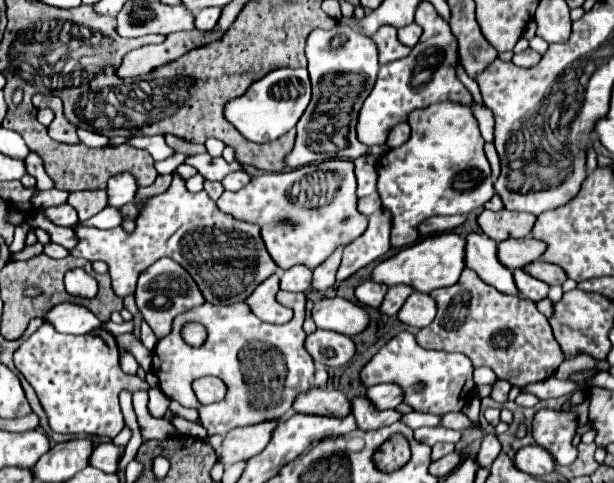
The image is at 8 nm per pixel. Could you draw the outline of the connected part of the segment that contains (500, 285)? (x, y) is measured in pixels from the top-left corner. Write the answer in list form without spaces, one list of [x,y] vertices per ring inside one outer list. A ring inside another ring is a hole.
[[[467,234],[467,266],[479,274],[483,282],[503,294],[519,296],[513,284],[513,272],[497,260],[497,244],[483,234]]]

